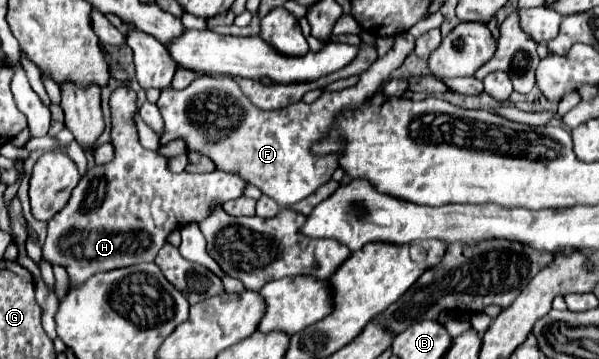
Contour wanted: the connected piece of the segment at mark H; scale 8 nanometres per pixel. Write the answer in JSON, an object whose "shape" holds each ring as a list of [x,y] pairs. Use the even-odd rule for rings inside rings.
{"shape":[[[121,85],[111,93],[109,107],[115,157],[81,177],[67,207],[49,221],[47,241],[42,246],[42,259],[65,267],[71,283],[85,283],[95,273],[153,261],[173,229],[203,221],[213,201],[225,203],[243,195],[245,181],[237,175],[219,169],[213,173],[173,173],[167,167],[169,159],[165,155],[143,149],[135,127],[135,115],[139,111],[137,93],[129,85]],[[155,197],[163,201],[163,223],[157,223],[151,213]]]}

